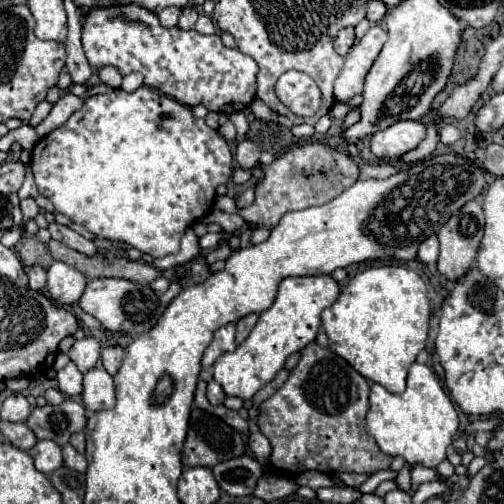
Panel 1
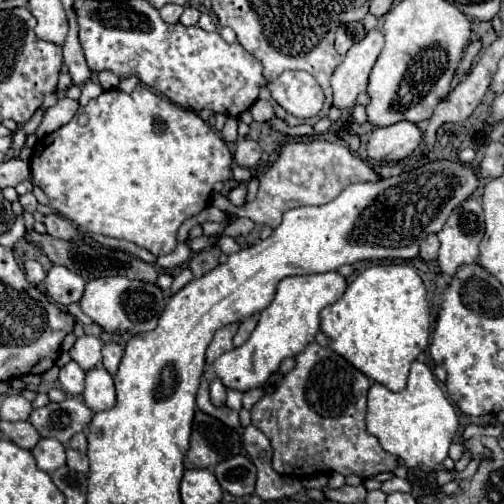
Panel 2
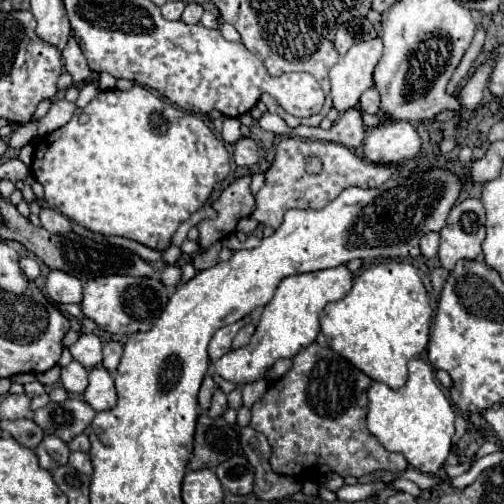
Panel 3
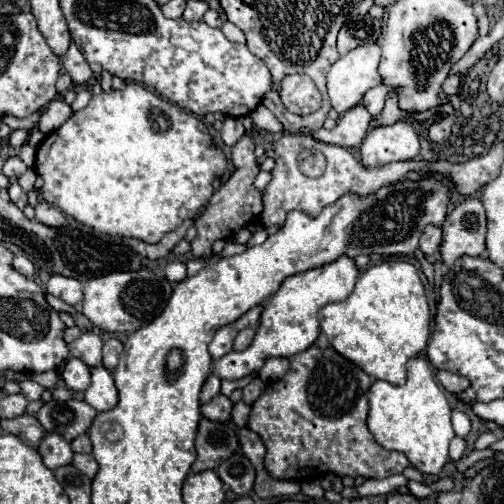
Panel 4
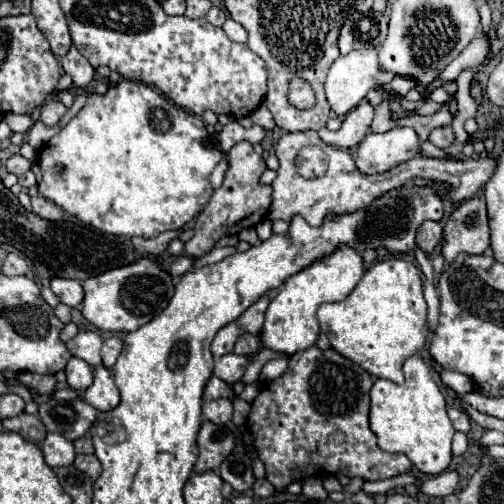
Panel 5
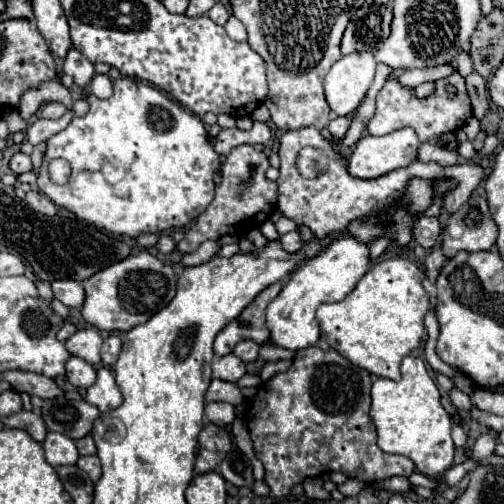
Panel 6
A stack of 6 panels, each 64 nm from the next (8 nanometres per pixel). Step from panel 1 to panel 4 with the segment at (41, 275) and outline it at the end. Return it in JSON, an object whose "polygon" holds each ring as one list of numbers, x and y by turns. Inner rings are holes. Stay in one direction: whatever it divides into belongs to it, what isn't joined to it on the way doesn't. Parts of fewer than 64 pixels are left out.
{"polygon":[[16,256,16,258,12,260,12,268,18,270,20,274,28,276,28,278,34,276,34,266,32,266,32,262,30,262,26,256]]}

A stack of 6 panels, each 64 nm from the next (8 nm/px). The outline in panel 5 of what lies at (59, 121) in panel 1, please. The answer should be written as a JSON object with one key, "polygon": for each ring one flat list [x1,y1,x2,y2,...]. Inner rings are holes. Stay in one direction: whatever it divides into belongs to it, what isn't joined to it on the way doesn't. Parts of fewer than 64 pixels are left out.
{"polygon":[[48,100,48,102,42,106,40,120,42,120,44,124,52,126,52,124,56,124,56,122,58,122,58,120,64,116,64,112,66,112,64,104,60,104,58,100]]}

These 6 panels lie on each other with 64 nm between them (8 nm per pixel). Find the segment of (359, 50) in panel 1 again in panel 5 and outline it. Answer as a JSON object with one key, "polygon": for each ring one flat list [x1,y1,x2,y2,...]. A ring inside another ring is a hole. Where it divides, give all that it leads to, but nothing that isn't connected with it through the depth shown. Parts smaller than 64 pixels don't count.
{"polygon":[[374,48,370,50,356,50,356,52,350,52,346,56,340,56,328,76,326,76,326,98,330,102,330,108,338,114,338,116,346,116,350,110,354,110,362,98,376,86,376,84,386,84,395,77,390,72,380,72,380,66,378,66,378,54]]}

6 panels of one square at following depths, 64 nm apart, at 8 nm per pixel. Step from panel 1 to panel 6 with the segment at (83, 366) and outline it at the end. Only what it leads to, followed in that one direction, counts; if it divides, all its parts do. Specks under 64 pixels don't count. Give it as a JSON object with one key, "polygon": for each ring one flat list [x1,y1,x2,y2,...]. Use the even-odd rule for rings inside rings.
{"polygon":[[82,328,66,340,66,350,90,364,100,362,100,346,102,346,102,336,96,328]]}

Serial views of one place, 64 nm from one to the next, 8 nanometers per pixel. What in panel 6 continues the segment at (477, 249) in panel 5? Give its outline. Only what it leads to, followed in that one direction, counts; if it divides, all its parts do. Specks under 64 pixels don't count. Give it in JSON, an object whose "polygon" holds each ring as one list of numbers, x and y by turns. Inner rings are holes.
{"polygon":[[472,194,470,200,454,212,442,230,442,250,448,258,456,252,490,250,496,244,498,226,490,216,488,200,482,194]]}

